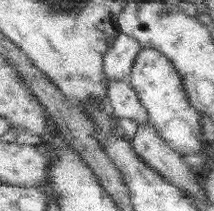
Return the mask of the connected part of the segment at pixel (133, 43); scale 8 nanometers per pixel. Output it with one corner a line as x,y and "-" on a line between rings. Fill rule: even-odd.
121,33
105,58
105,70
110,82
131,83
141,51
143,46
137,38

